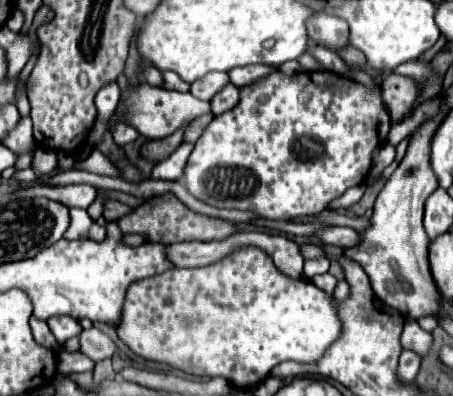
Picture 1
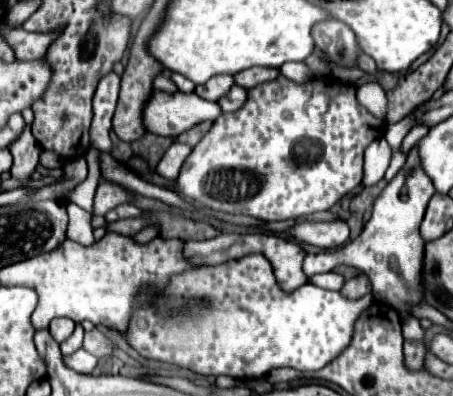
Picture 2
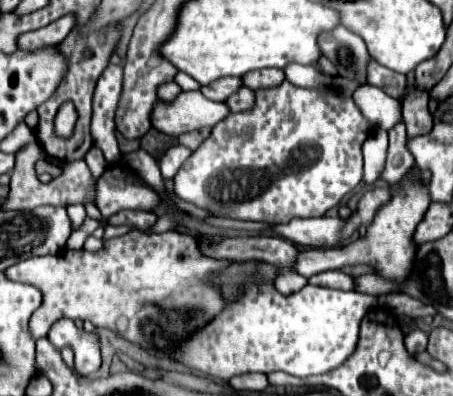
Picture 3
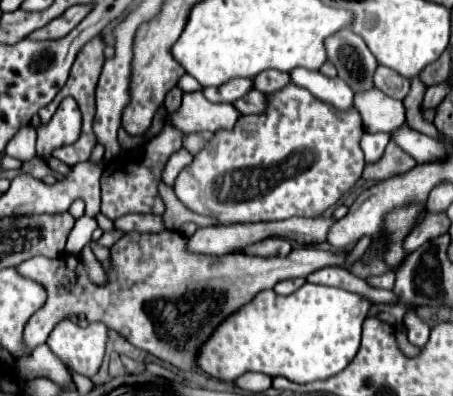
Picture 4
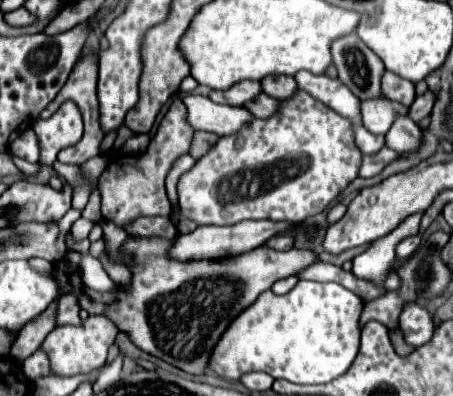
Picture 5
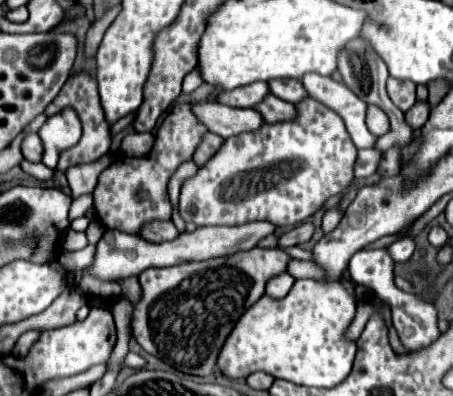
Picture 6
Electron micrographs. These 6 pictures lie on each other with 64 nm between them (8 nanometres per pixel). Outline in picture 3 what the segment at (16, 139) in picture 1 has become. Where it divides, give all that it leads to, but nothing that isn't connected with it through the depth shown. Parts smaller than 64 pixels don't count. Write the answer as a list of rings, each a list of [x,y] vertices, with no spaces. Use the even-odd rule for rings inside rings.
[[[38,142],[30,144],[28,148],[24,148],[24,152],[16,154],[16,166],[12,170],[10,194],[8,194],[8,200],[6,200],[6,204],[2,208],[6,208],[6,210],[32,210],[32,208],[44,206],[44,204],[70,206],[70,204],[84,204],[84,202],[95,203],[96,186],[92,182],[90,170],[88,170],[88,166],[86,166],[84,160],[66,162],[62,174],[56,180],[52,180],[48,184],[42,184],[36,178],[36,172],[34,172],[34,164],[40,158],[44,158],[44,150],[42,150],[42,146]]]

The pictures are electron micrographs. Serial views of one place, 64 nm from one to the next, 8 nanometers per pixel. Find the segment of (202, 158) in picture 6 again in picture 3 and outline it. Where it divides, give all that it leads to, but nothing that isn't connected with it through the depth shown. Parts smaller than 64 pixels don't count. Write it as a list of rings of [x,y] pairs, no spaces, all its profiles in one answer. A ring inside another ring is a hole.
[[[196,130],[196,132],[188,132],[184,136],[178,136],[178,142],[190,150],[196,150],[206,140],[206,136],[208,136],[206,130]]]

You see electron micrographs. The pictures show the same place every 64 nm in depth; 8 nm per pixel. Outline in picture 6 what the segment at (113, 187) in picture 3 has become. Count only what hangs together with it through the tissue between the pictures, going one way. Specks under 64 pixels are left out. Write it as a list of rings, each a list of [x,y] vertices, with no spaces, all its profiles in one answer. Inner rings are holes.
[[[174,104],[170,114],[158,128],[152,152],[148,152],[148,156],[118,158],[100,174],[98,186],[94,190],[94,206],[100,222],[106,228],[116,228],[122,232],[136,234],[140,226],[150,220],[168,220],[172,216],[172,204],[168,202],[166,194],[168,178],[184,160],[192,158],[204,134],[206,128],[194,118],[192,106]]]

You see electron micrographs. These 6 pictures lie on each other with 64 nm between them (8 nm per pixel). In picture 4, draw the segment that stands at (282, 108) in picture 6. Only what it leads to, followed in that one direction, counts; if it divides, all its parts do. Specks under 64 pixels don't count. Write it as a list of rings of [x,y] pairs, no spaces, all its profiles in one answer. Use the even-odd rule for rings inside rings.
[[[252,90],[248,92],[248,96],[244,96],[244,100],[236,100],[236,104],[232,104],[240,114],[260,114],[266,108],[266,98],[262,92]]]

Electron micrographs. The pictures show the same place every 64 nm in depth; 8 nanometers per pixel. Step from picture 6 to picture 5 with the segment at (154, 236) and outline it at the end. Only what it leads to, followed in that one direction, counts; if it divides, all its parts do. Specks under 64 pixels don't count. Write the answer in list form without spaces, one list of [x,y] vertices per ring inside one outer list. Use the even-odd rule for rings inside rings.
[[[162,216],[156,218],[136,218],[132,224],[126,224],[124,230],[130,236],[164,236],[164,238],[172,238],[176,236],[176,226]]]

